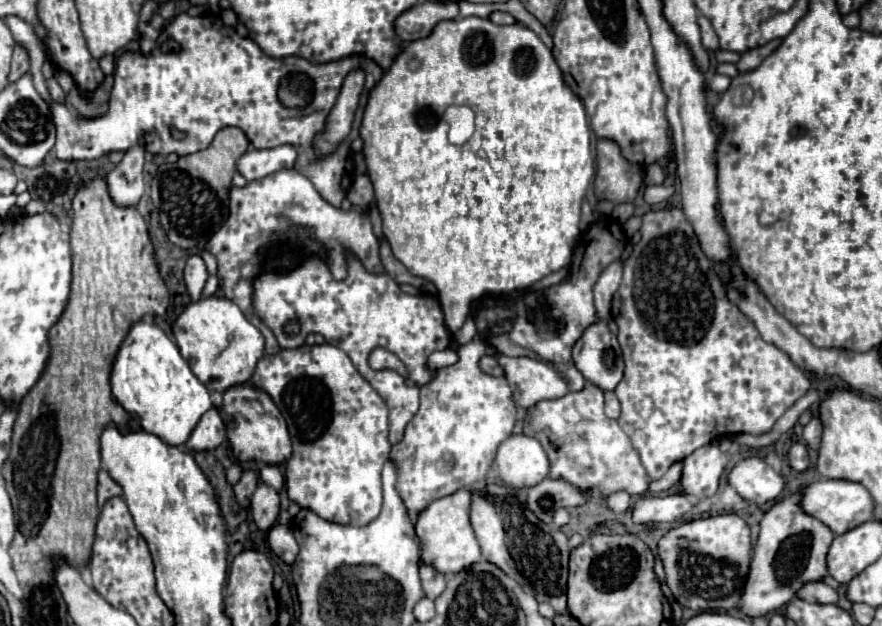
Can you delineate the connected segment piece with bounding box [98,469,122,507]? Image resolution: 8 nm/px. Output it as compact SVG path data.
M102 469L100 475L98 475L98 505L102 507L108 499L120 497L120 495L122 495L120 487L118 487L118 485L112 481L112 477Z

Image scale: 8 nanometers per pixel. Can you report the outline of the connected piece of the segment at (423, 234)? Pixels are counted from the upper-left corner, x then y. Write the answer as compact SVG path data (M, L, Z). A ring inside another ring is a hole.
M460 17L450 21L440 21L432 33L424 39L412 41L392 63L392 67L382 75L382 79L372 87L368 95L368 103L364 109L360 137L364 141L364 157L368 165L368 177L374 185L376 205L384 223L384 235L392 247L392 253L398 261L402 261L412 275L424 277L438 287L440 305L444 311L444 325L450 333L456 333L464 319L470 313L470 303L482 293L510 293L514 289L526 289L546 277L552 271L558 271L570 265L572 247L578 237L578 221L580 221L580 205L588 191L588 185L594 177L594 159L590 153L590 129L586 121L586 111L580 99L564 85L560 69L550 53L550 49L538 39L534 31L528 27L514 25L494 25L488 19L480 17ZM410 59L418 59L418 69L408 69L406 63ZM450 105L468 105L476 115L476 131L474 135L460 147L452 145L446 139L448 127L442 119L442 113Z

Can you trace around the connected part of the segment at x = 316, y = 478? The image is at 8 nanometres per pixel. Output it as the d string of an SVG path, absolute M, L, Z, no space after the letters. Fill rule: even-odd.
M330 343L284 349L276 355L262 357L250 383L272 397L288 423L294 447L294 453L286 463L288 497L300 507L308 507L322 519L334 523L364 525L376 519L382 507L380 473L390 455L388 407L372 385L360 377L348 355Z

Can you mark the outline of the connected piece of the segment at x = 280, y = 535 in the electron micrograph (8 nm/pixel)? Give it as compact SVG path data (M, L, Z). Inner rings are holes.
M276 525L270 529L268 533L268 543L270 549L286 563L286 565L294 565L296 555L298 555L298 543L294 539L294 535L290 533L290 529L286 525Z

